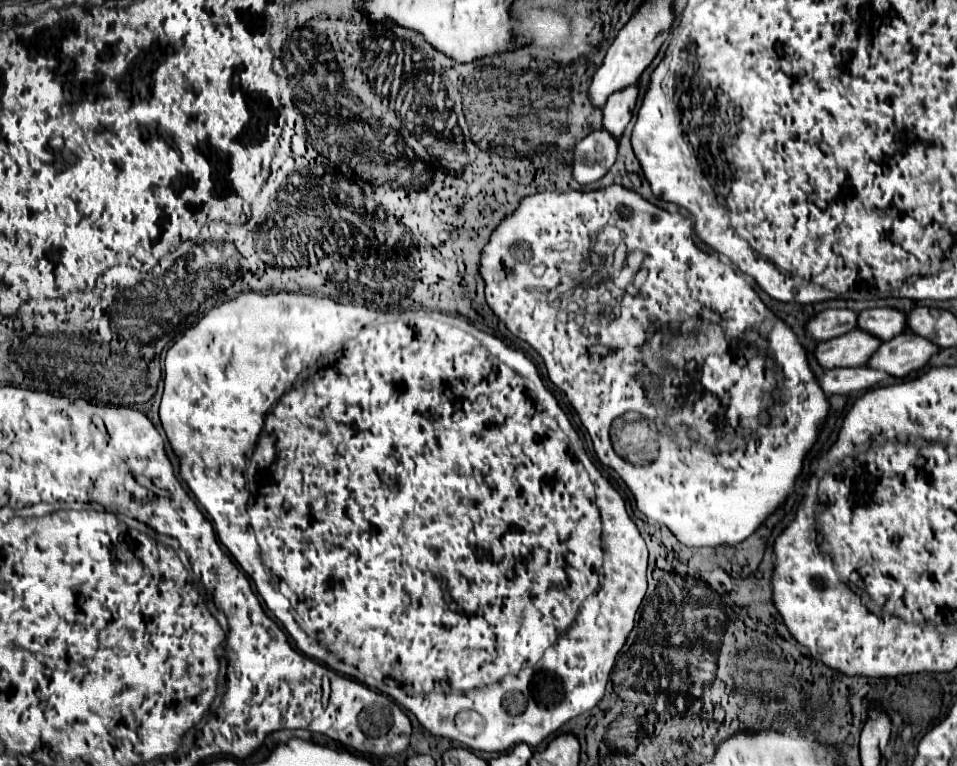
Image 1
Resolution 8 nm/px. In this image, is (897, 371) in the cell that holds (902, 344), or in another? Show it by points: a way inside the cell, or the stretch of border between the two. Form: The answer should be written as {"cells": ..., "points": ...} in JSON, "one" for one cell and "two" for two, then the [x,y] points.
{"cells":"one","points":[[897,358]]}

